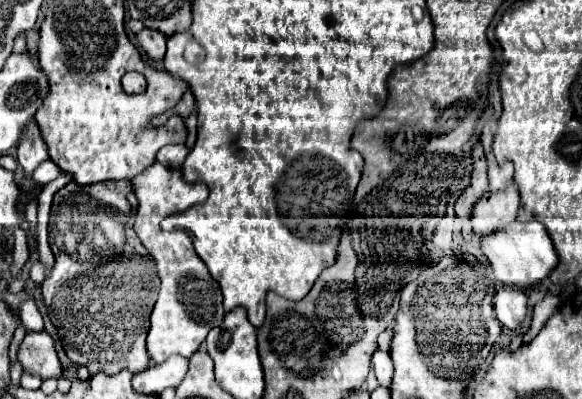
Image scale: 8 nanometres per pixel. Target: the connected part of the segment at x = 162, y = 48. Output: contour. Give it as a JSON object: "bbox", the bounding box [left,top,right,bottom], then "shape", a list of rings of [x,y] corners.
{"bbox":[136,28,168,60],"shape":[[[144,28],[142,32],[136,34],[136,40],[140,42],[140,46],[146,50],[146,54],[154,60],[160,60],[164,58],[166,54],[166,42],[168,42],[168,36],[158,32],[158,30],[150,30],[150,28]]]}

